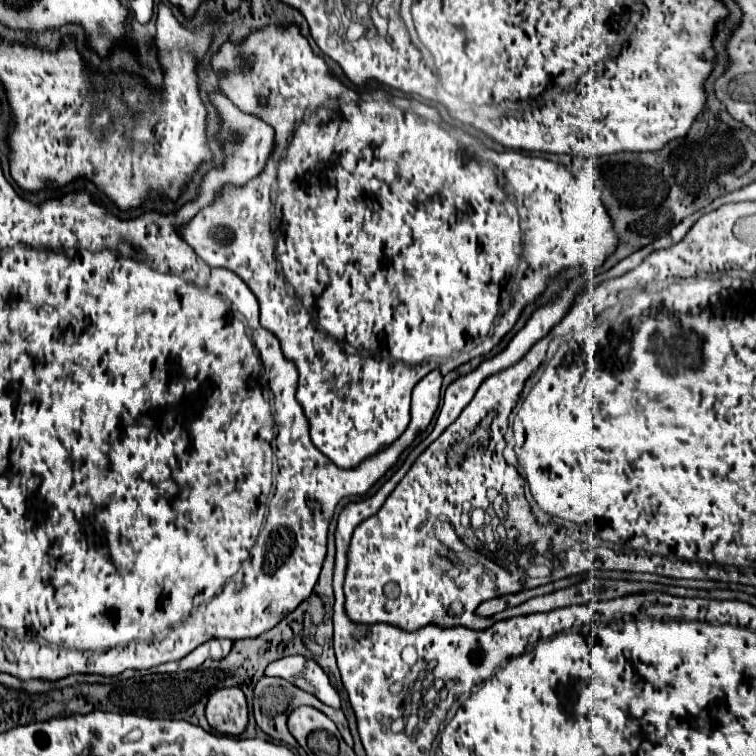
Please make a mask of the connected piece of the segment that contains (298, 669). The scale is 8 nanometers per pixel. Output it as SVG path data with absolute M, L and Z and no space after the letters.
M305 656L279 658L265 668L265 676L277 676L277 678L289 680L297 688L317 696L323 704L331 708L339 708L339 694L331 686L329 676L315 660L309 660Z

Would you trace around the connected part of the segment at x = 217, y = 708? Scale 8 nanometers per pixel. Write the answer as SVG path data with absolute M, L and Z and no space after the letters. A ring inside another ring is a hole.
M219 688L209 696L205 716L211 728L221 734L239 736L247 726L247 702L239 688Z

